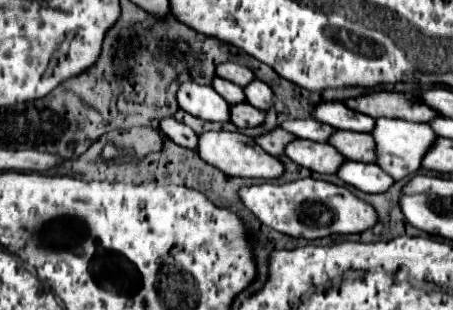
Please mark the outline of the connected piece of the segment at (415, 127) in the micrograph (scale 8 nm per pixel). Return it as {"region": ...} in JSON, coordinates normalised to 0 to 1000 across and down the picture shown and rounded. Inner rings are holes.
{"region":[[[857,377],[830,384],[817,435],[830,455],[830,519],[826,526],[843,539],[843,552],[852,552],[870,584],[918,558],[927,545],[927,519],[936,494],[962,448],[962,429],[940,397],[909,397],[896,384],[857,384]]]}

